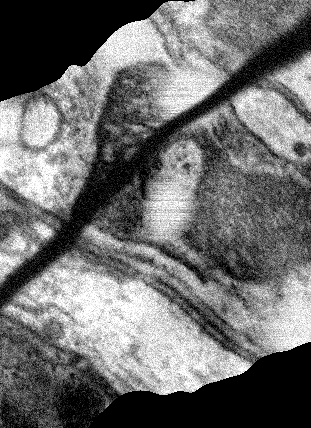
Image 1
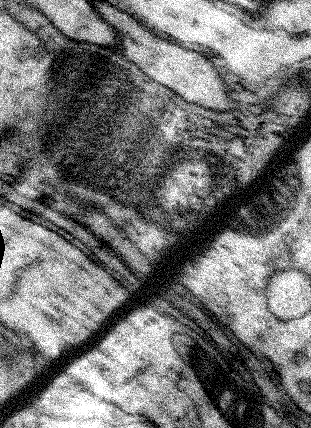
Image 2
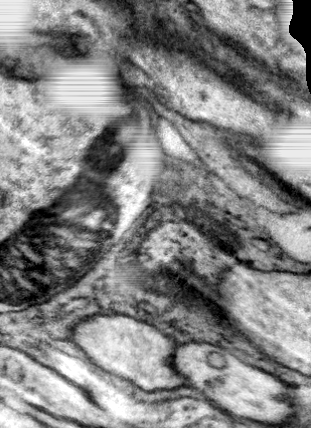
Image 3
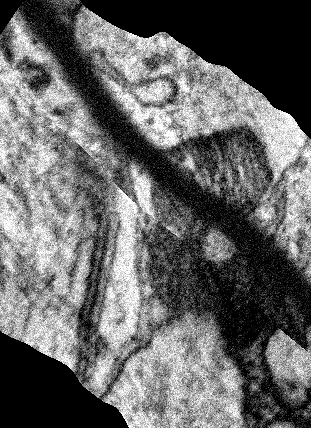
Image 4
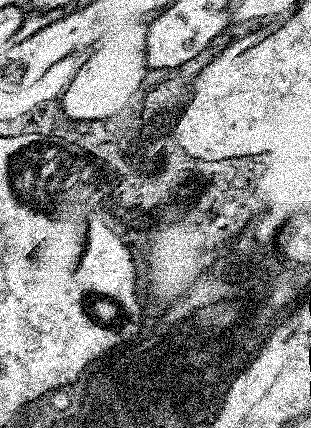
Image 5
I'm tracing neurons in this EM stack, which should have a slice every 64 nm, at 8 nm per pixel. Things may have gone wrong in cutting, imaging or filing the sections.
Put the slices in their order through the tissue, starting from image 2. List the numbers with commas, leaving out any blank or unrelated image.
2, 1, 4, 3, 5

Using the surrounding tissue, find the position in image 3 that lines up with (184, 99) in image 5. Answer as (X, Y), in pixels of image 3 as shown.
(192, 299)

